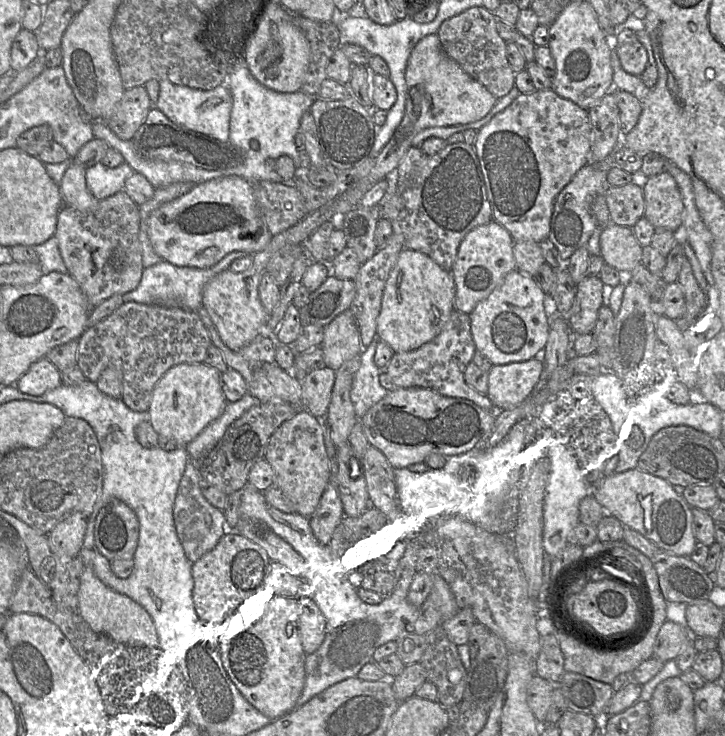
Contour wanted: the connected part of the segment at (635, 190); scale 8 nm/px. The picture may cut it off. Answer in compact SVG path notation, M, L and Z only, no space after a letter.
M631 183L622 187L608 187L605 197L610 223L633 229L645 215L645 197L642 184Z

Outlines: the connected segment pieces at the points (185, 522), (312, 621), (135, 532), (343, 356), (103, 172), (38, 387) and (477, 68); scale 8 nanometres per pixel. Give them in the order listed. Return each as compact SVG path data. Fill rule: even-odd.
M187 453L187 463L178 486L173 509L177 536L191 564L211 551L224 536L227 528L223 512L210 505L201 493L199 462L191 459Z
M311 595L300 596L301 613L297 620L299 639L306 654L318 648L324 629L324 615Z
M111 498L99 511L94 526L96 550L108 561L133 560L139 542L139 521L134 511L123 501Z
M347 310L324 327L324 338L320 345L326 367L337 371L341 365L360 355L362 344L355 317Z
M100 162L86 169L86 185L96 199L103 200L123 190L125 181L134 172L127 162L115 168Z
M44 357L34 362L13 386L22 393L40 396L62 384L60 371Z
M484 6L472 7L445 20L437 35L446 54L468 75L480 82L496 99L507 95L515 86L516 73L507 59L507 42L497 30L498 18Z

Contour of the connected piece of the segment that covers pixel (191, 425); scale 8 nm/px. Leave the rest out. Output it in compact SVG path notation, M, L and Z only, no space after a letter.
M180 363L169 368L155 384L148 409L150 423L158 435L185 447L208 424L222 415L227 400L222 390L221 372L202 363Z

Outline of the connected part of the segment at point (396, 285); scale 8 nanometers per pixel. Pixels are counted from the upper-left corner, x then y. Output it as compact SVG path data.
M403 249L392 268L383 292L381 310L377 318L377 337L387 343L394 353L415 350L433 340L450 318L454 307L456 285L451 271L442 268L428 255Z

